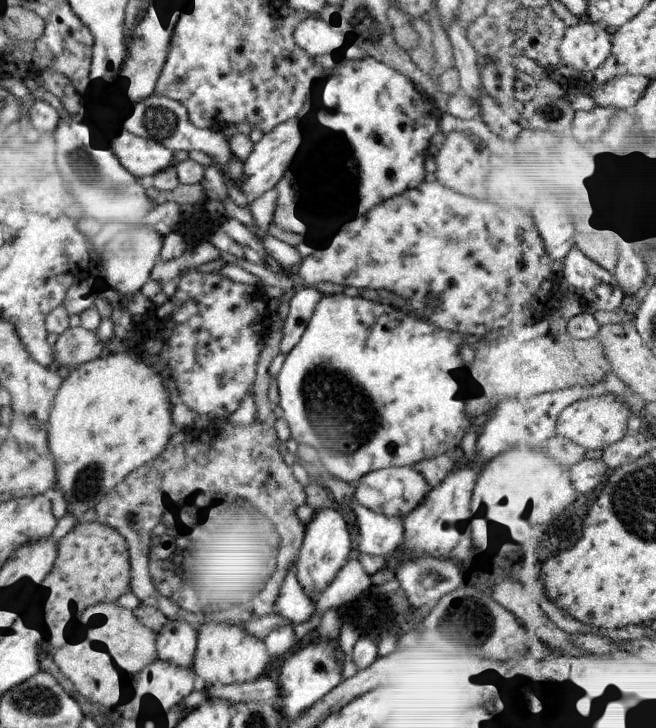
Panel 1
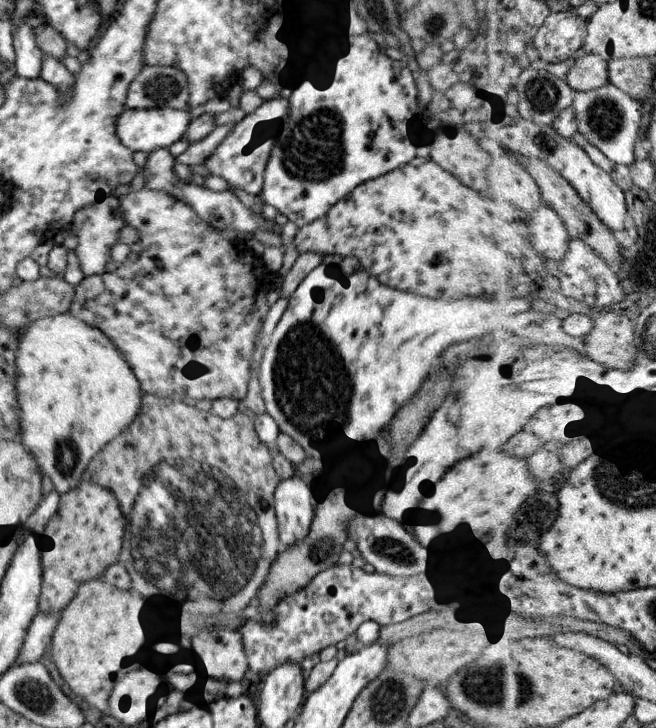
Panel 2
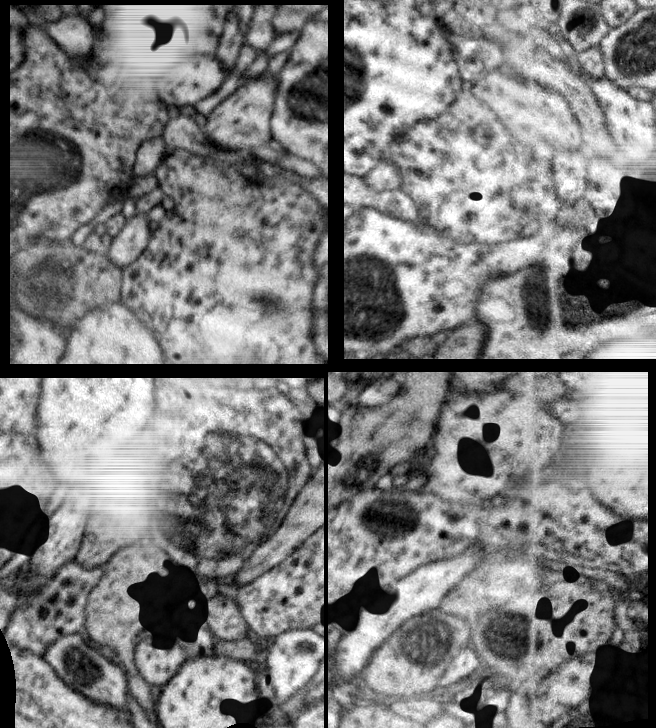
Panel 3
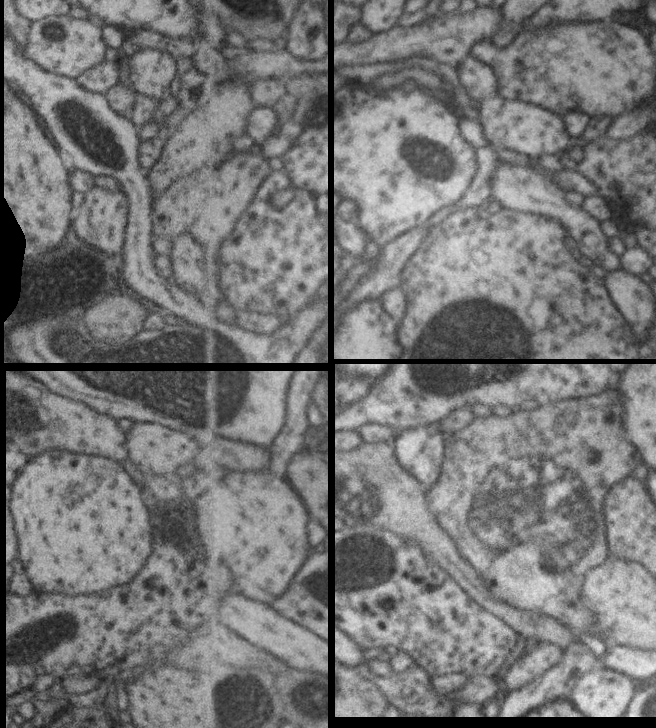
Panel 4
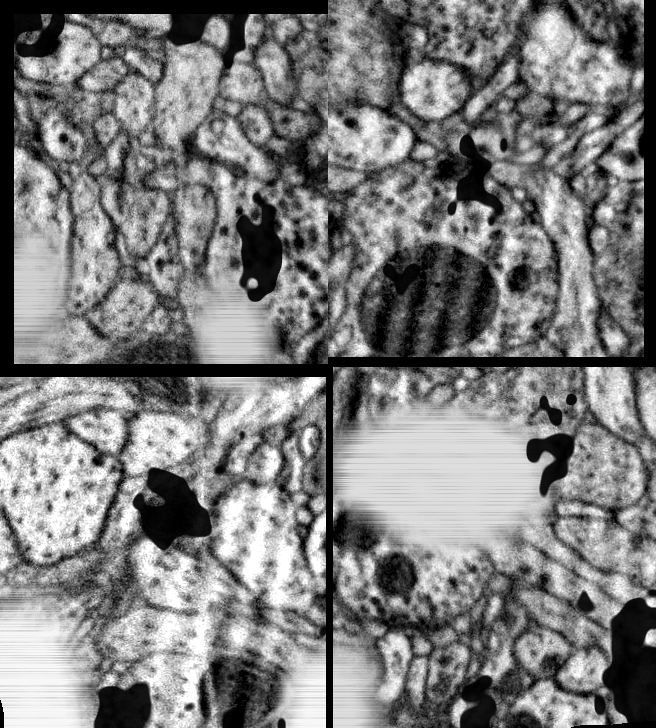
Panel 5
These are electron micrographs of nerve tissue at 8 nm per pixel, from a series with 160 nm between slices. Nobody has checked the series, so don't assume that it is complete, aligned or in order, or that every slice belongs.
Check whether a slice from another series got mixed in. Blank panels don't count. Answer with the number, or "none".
none

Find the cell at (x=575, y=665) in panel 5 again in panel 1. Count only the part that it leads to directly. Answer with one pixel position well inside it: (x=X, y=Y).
(x=160, y=686)

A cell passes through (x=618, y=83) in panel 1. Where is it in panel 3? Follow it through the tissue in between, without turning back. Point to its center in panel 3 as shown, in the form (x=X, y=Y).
(x=617, y=7)

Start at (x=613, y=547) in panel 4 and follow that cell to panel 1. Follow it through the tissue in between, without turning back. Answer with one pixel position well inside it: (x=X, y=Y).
(x=90, y=566)

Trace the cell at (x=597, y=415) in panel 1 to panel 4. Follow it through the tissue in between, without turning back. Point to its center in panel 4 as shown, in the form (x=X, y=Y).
(x=156, y=449)

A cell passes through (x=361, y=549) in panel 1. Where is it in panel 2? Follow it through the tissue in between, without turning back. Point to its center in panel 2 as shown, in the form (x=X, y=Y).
(x=389, y=550)

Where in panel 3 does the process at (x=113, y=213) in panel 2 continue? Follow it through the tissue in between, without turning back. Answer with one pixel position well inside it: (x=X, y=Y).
(x=134, y=236)

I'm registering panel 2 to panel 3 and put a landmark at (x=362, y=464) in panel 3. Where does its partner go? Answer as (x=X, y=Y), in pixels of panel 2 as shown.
(x=337, y=531)

